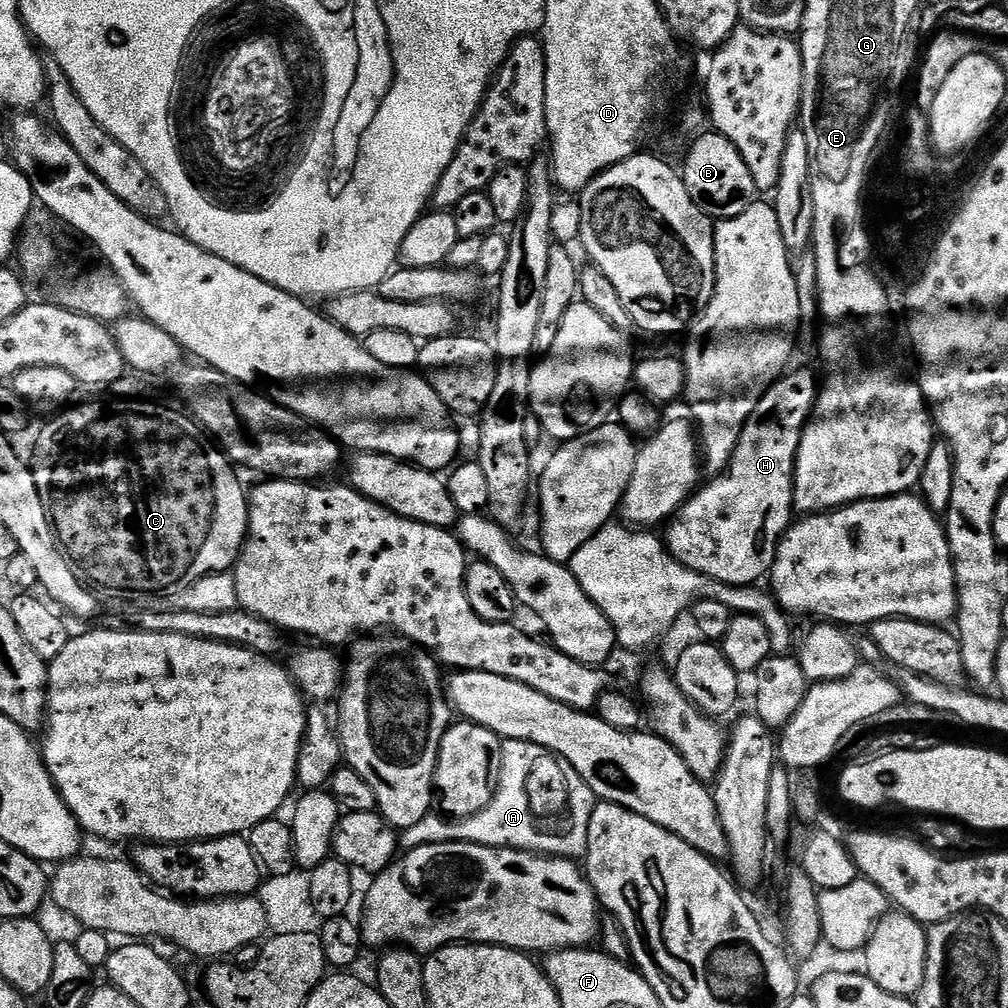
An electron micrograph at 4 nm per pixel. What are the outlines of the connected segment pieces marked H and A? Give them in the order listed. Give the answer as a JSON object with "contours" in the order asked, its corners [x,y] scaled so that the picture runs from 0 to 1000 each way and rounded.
{"contours":[[[[790,365],[779,368],[778,372],[764,382],[760,387],[760,391],[752,399],[752,403],[748,407],[748,411],[744,411],[744,415],[740,419],[740,423],[736,427],[736,431],[732,435],[732,442],[725,452],[725,456],[721,463],[714,471],[703,475],[689,490],[675,504],[668,513],[668,516],[662,521],[663,532],[661,531],[661,543],[669,555],[674,560],[680,560],[685,565],[694,567],[698,571],[708,573],[717,579],[744,579],[749,580],[754,574],[761,572],[766,565],[766,560],[770,556],[771,542],[774,540],[775,533],[782,527],[788,516],[787,486],[789,484],[789,466],[790,451],[792,450],[792,442],[794,436],[798,430],[798,424],[802,422],[802,418],[806,416],[806,406],[810,403],[810,395],[812,392],[812,377],[810,381],[810,373],[802,365]]],[[[502,734],[496,739],[496,761],[492,784],[488,794],[477,806],[469,810],[444,813],[437,808],[427,808],[411,819],[400,822],[397,841],[404,843],[420,837],[446,837],[453,833],[459,837],[477,837],[483,841],[516,841],[519,845],[530,845],[542,849],[575,851],[583,843],[583,820],[589,801],[589,791],[585,780],[554,748],[533,738],[517,734]]]]}

